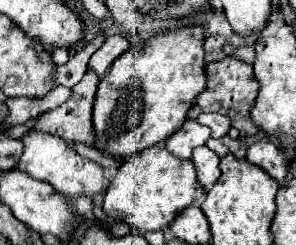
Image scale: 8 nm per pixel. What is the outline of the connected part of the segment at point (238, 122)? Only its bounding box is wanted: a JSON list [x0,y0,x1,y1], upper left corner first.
[196,58,260,136]

